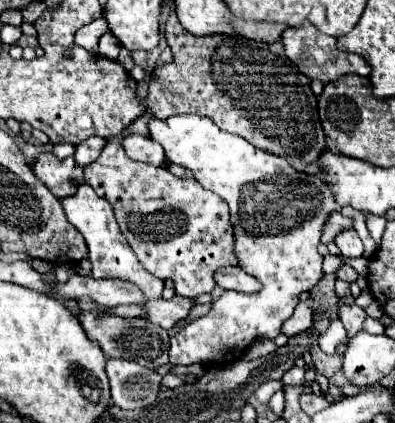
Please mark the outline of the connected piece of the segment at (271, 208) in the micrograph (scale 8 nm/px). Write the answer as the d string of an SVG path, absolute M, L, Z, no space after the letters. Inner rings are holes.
M194 114L172 116L168 120L154 118L148 124L148 128L150 136L158 144L162 144L166 158L170 158L170 162L192 170L194 178L204 188L212 190L214 194L218 194L228 202L230 222L234 228L234 254L238 258L238 266L262 284L262 290L258 290L256 294L240 294L234 290L222 292L222 296L212 302L212 308L206 316L188 322L186 328L182 328L178 334L172 336L170 364L224 364L230 362L232 356L246 352L256 338L276 338L280 334L282 324L292 316L294 308L298 306L300 294L310 292L324 276L322 256L318 254L316 248L320 244L322 228L332 212L342 212L344 216L353 219L353 228L364 246L364 257L370 258L375 253L377 245L367 229L364 214L350 206L336 206L336 200L332 200L330 186L322 182L318 174L302 174L294 170L286 158L264 152L254 144L250 144L248 140L242 140L236 134L220 130L210 118Z

